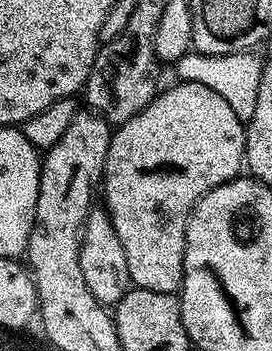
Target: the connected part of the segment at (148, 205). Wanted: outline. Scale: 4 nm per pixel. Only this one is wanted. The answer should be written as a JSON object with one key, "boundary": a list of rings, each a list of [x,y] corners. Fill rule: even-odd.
{"boundary":[[[175,81],[172,87],[167,87],[164,91],[162,88],[156,94],[154,101],[145,109],[141,109],[141,113],[137,113],[137,117],[118,124],[112,130],[111,144],[109,145],[109,153],[107,154],[107,164],[103,167],[101,199],[103,195],[104,201],[107,202],[105,204],[105,210],[111,217],[111,224],[117,233],[117,241],[121,241],[121,249],[125,249],[125,261],[129,265],[129,277],[135,287],[144,287],[145,289],[153,289],[154,291],[178,292],[179,287],[183,284],[185,229],[191,216],[191,210],[198,205],[201,197],[205,197],[205,193],[217,189],[217,185],[227,183],[229,180],[236,178],[244,170],[246,149],[247,133],[244,120],[239,119],[237,113],[233,113],[233,108],[230,107],[229,101],[225,101],[225,97],[221,97],[219,93],[213,93],[213,89],[209,89],[207,85],[201,85],[200,83]]]}

